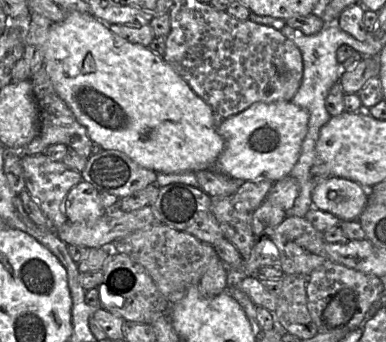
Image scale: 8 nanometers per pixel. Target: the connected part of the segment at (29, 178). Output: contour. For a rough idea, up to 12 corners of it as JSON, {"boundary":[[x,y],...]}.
{"boundary":[[44,154],[20,157],[25,188],[53,223],[81,173]]}

